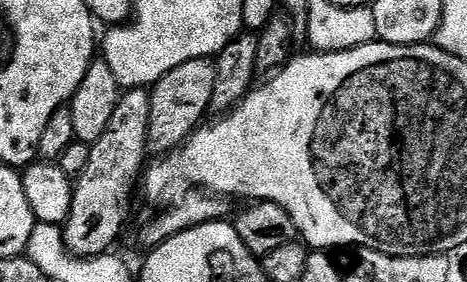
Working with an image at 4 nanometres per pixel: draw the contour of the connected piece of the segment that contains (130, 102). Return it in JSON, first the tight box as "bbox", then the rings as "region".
{"bbox":[62,89,152,259],"region":[[[126,89],[118,96],[118,104],[108,120],[108,129],[100,141],[89,144],[88,163],[84,171],[73,180],[74,196],[70,212],[62,227],[66,248],[82,259],[107,254],[122,235],[126,213],[130,209],[130,194],[134,191],[134,178],[143,174],[148,163],[148,117],[152,113],[150,91]]]}

